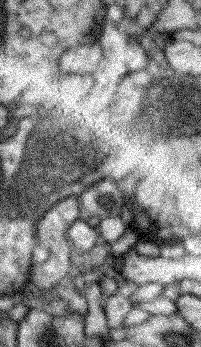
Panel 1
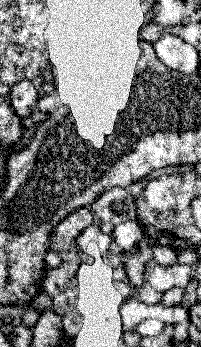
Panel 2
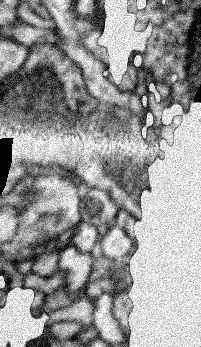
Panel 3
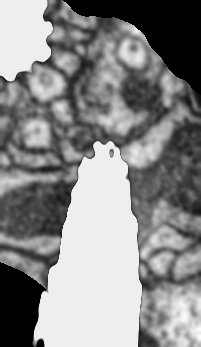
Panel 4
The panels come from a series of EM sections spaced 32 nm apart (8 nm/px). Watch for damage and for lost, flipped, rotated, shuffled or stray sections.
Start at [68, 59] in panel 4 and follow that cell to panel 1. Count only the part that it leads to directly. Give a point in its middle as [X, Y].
[148, 249]

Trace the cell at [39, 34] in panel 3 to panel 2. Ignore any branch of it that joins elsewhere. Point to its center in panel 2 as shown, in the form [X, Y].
[150, 33]

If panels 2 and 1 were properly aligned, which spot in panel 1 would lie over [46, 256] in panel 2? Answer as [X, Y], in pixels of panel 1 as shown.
[37, 249]

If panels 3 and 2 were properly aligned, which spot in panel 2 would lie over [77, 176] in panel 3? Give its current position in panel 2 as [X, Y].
[140, 177]

